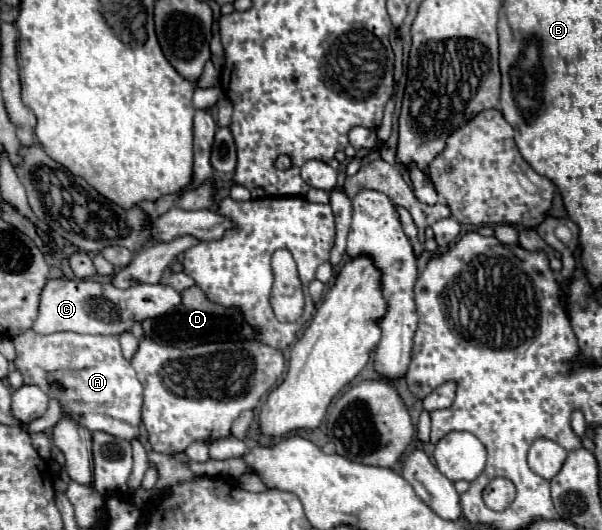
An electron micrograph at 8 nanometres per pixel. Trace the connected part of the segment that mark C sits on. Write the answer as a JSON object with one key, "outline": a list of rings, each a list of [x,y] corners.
{"outline":[[[47,280],[41,302],[39,314],[33,324],[33,330],[39,334],[53,334],[53,332],[79,332],[79,334],[121,334],[131,330],[137,320],[161,316],[167,310],[175,308],[181,302],[179,292],[169,286],[161,284],[135,284],[127,290],[115,288],[111,282],[95,282],[95,280]]]}

